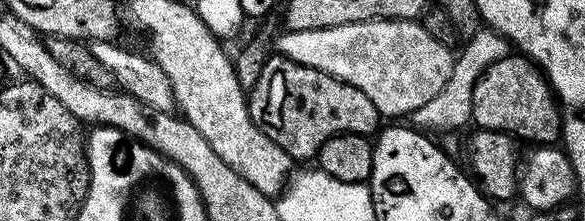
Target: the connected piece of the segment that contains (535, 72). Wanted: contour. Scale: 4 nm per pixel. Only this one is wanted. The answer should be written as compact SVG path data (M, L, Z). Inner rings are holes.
M511 54L500 58L500 62L492 62L488 70L476 82L472 90L471 121L478 128L487 128L493 132L506 132L519 141L527 140L530 146L554 146L559 143L562 135L562 113L554 92L550 89L546 75L533 60L521 54Z

